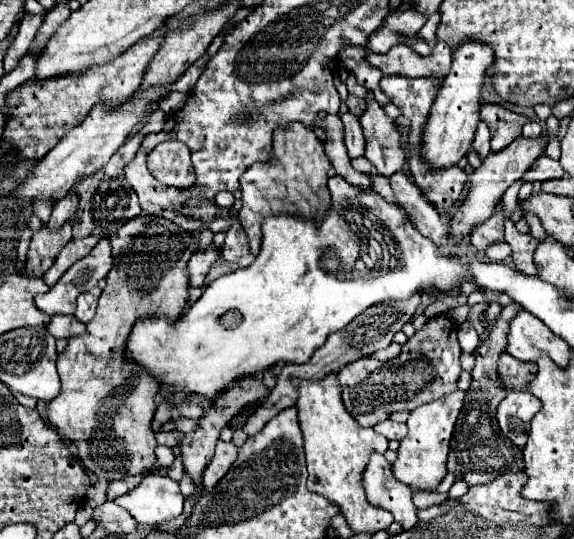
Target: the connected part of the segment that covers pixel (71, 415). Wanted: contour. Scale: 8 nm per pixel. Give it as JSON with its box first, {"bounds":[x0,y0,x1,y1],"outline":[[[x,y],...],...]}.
{"bounds":[49,215,199,479],"outline":[[[139,215],[131,221],[127,221],[117,237],[111,239],[113,247],[113,269],[107,275],[107,287],[103,289],[97,305],[97,313],[93,321],[87,323],[87,331],[83,335],[71,337],[69,345],[57,359],[57,371],[61,377],[61,393],[49,401],[49,423],[63,433],[67,439],[75,443],[79,449],[81,463],[85,469],[93,471],[97,477],[105,479],[125,479],[133,475],[145,473],[157,473],[157,457],[155,457],[155,435],[151,431],[151,419],[157,409],[157,391],[159,385],[153,377],[145,373],[137,363],[127,361],[123,355],[123,347],[127,341],[127,333],[131,331],[133,323],[141,317],[151,315],[169,315],[175,319],[189,299],[189,273],[187,273],[187,261],[197,251],[199,239],[193,237],[193,233],[183,231],[173,221],[163,217],[145,217]]]}

